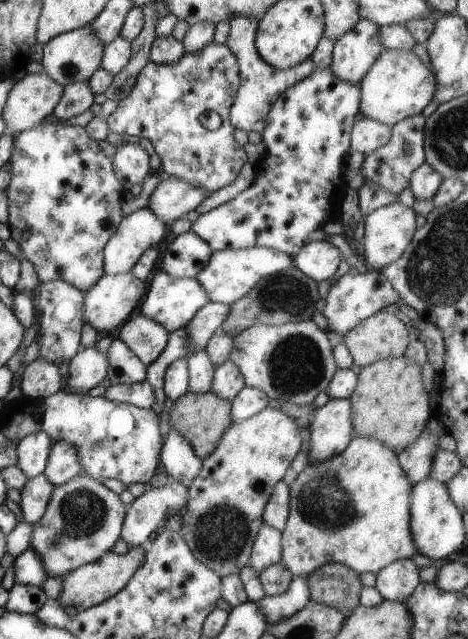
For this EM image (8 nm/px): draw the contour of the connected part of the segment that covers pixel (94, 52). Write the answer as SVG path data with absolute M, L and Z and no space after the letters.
M90 24L74 31L64 32L45 44L41 61L43 72L50 75L62 87L89 80L94 71L100 67L104 47L104 43L94 35Z

